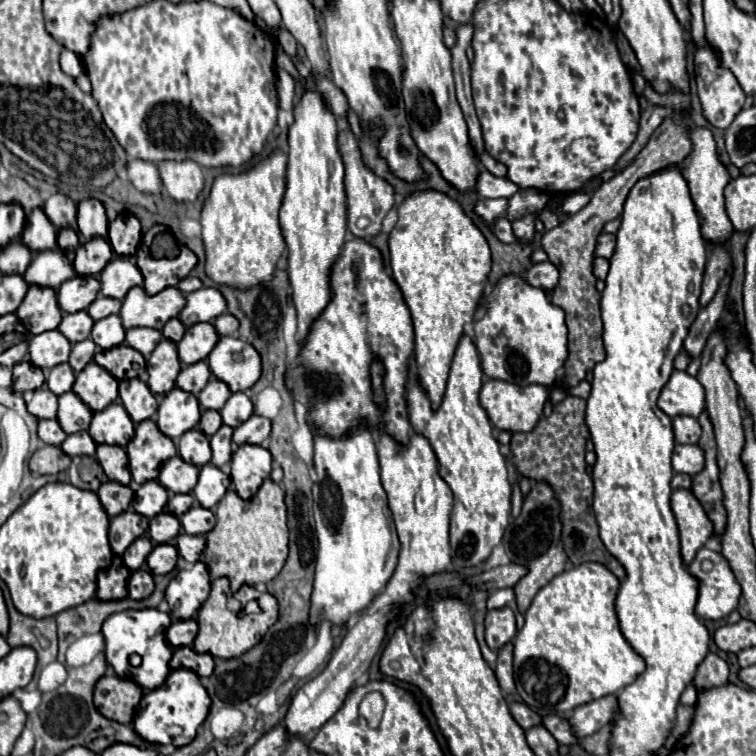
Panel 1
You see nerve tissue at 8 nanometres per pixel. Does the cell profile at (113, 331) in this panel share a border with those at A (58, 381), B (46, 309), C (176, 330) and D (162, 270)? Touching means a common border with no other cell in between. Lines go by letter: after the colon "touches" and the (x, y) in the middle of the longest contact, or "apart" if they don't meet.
A: apart
B: apart
C: apart
D: apart

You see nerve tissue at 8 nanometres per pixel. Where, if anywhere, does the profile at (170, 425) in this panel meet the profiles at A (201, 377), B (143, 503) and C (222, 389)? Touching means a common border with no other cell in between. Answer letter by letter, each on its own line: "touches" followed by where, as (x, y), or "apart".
A: touches (185, 390)
B: apart
C: touches (198, 402)

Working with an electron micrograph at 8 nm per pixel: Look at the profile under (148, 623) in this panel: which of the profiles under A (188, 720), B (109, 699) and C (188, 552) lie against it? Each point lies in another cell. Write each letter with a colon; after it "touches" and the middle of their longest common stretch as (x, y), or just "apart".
A: touches (161, 684)
B: touches (132, 680)
C: apart

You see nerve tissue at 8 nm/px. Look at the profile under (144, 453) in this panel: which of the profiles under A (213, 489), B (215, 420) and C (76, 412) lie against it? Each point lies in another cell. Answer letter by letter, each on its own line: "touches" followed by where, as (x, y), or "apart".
A: apart
B: apart
C: apart

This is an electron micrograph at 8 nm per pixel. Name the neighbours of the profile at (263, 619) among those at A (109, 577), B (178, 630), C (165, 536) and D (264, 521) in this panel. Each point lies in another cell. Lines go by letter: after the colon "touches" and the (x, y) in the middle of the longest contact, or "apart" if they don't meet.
A: apart
B: touches (197, 630)
C: apart
D: touches (247, 585)

